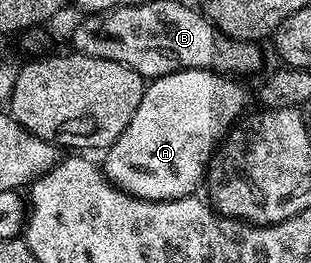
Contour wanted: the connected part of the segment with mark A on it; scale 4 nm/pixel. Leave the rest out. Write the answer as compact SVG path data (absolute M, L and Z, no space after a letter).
M196 68L154 77L144 87L133 122L106 149L107 157L101 160L103 173L116 188L142 200L180 200L196 195L211 155L244 115L247 92L239 84L224 73Z

